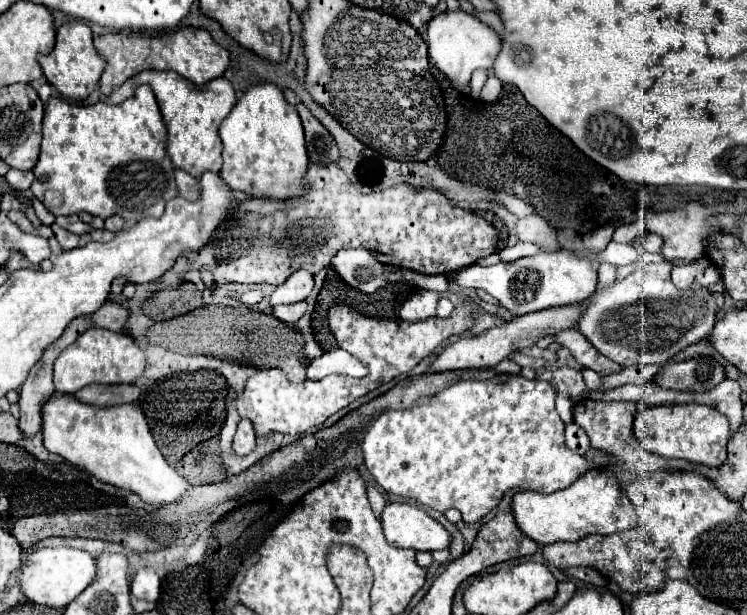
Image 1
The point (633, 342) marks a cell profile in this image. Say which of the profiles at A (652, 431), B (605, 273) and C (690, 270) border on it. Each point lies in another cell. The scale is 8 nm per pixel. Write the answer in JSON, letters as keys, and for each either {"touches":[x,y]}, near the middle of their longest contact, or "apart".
{"A":"apart","B":{"touches":[607,286]},"C":{"touches":[673,282]}}

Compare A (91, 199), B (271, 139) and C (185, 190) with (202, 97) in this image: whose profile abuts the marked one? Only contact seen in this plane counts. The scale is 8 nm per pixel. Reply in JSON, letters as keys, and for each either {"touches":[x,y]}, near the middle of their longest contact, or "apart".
{"A":{"touches":[159,111]},"B":{"touches":[219,134]},"C":{"touches":[187,173]}}

